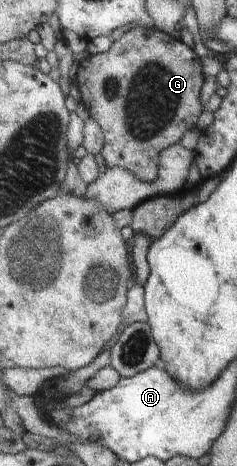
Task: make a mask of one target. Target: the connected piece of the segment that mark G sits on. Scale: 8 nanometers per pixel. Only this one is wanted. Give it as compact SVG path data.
M136 27L123 33L123 35L115 41L112 41L108 50L94 55L90 54L88 57L77 62L75 66L76 75L74 76L73 86L79 91L80 102L83 104L87 114L91 117L101 129L102 147L100 150L101 158L104 164L111 167L121 167L128 170L132 175L135 175L137 180L143 182L151 182L156 178L158 167L158 154L168 146L179 143L181 135L186 130L195 127L195 120L201 111L201 104L199 100L199 93L202 84L204 83L204 76L202 73L202 64L200 63L200 54L196 50L191 50L189 47L181 43L171 35L158 31L153 27Z

